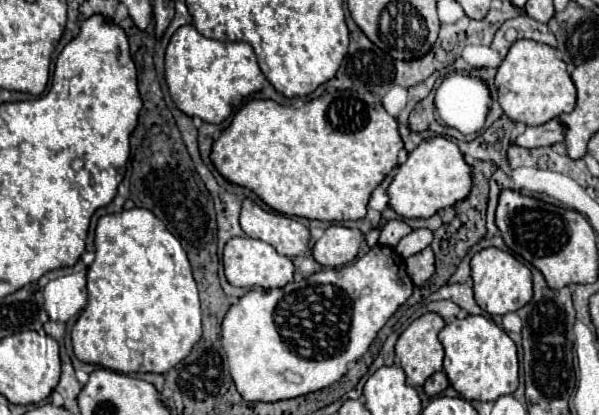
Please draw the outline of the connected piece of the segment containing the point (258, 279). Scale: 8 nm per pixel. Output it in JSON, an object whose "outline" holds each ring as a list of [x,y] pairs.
{"outline":[[[248,236],[232,238],[224,248],[224,272],[234,286],[262,286],[262,288],[284,288],[294,278],[294,264],[288,256],[278,254],[270,244]]]}

